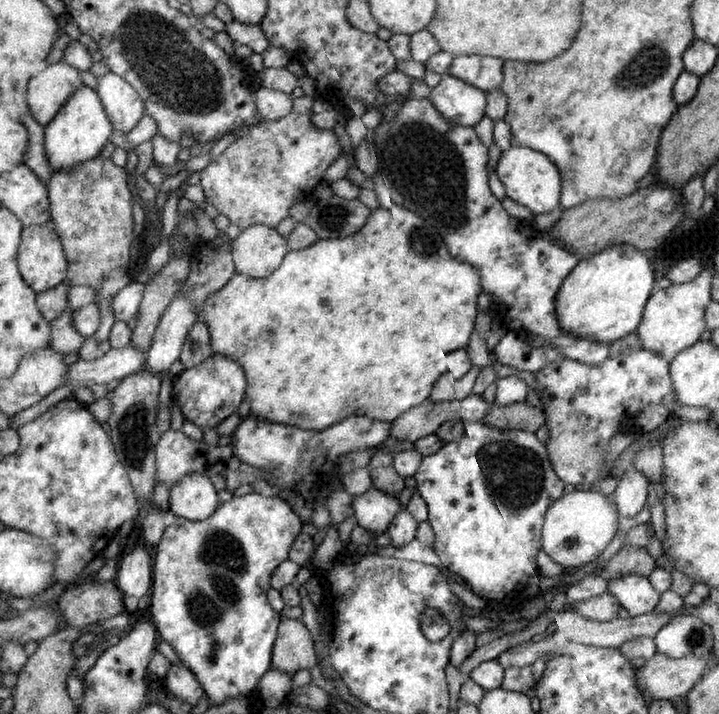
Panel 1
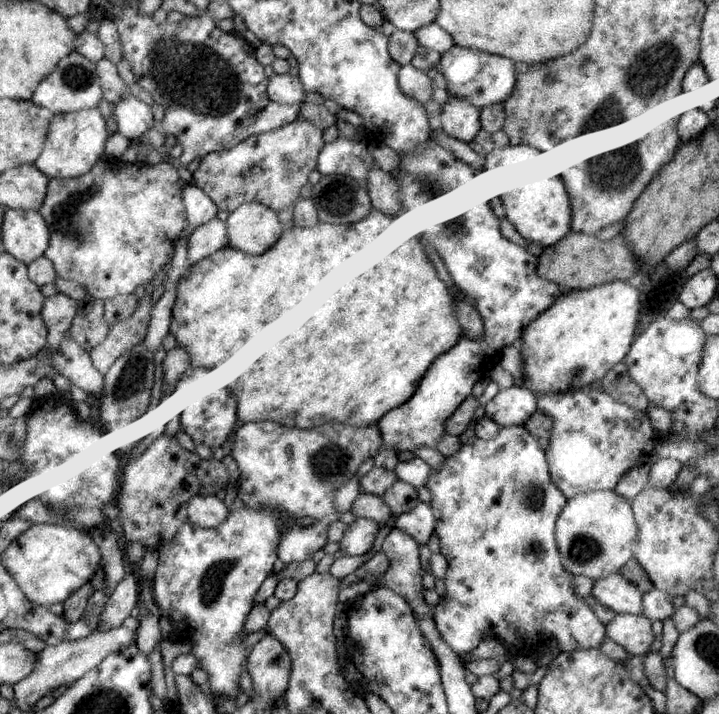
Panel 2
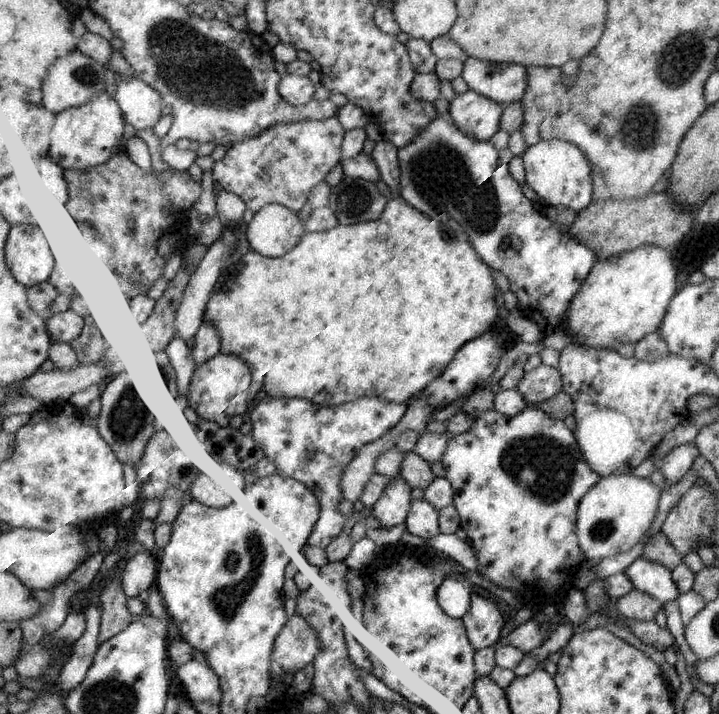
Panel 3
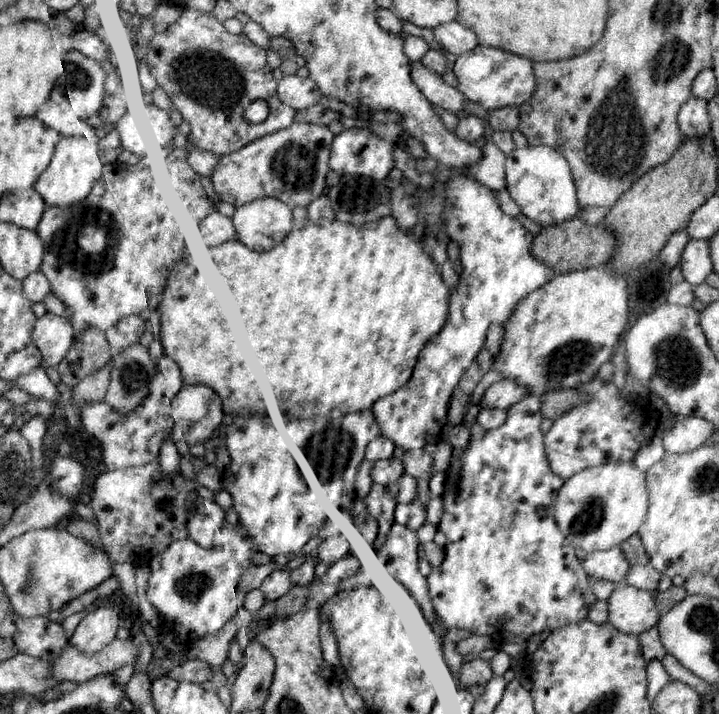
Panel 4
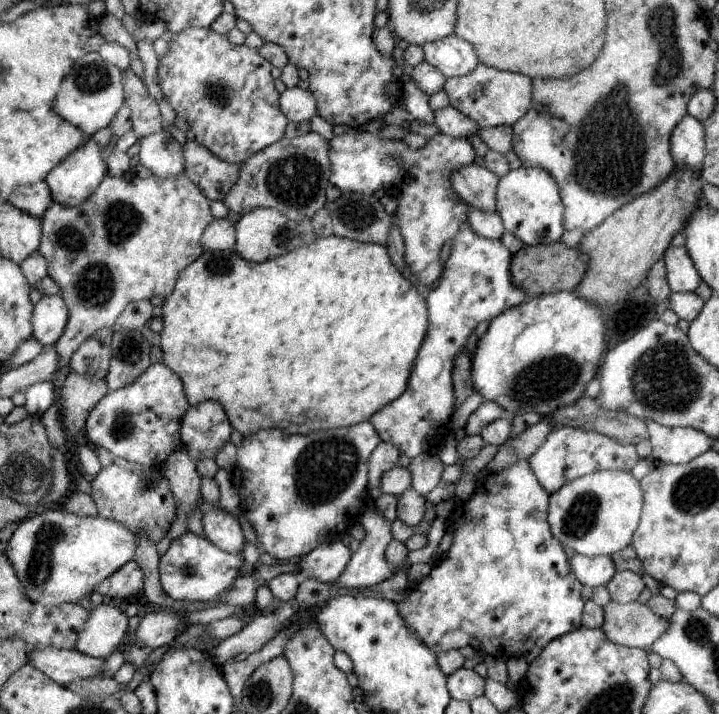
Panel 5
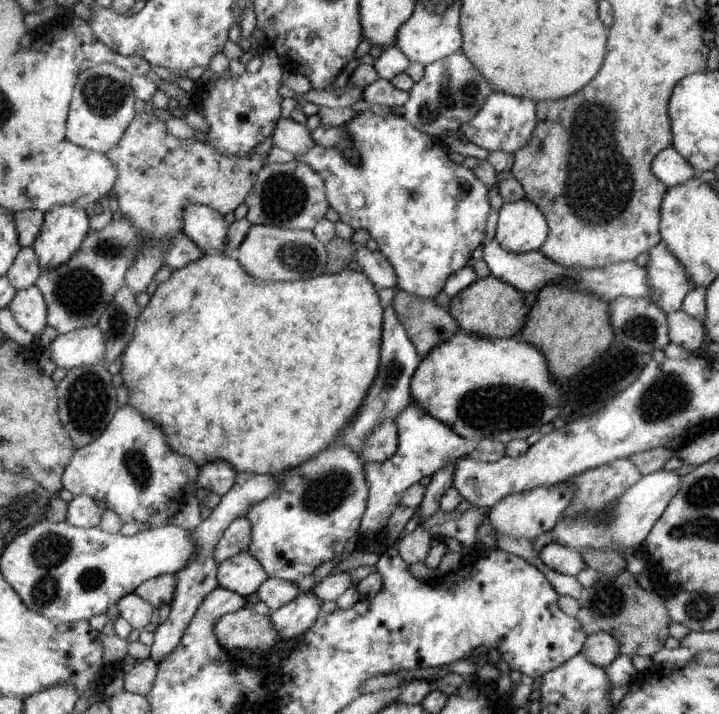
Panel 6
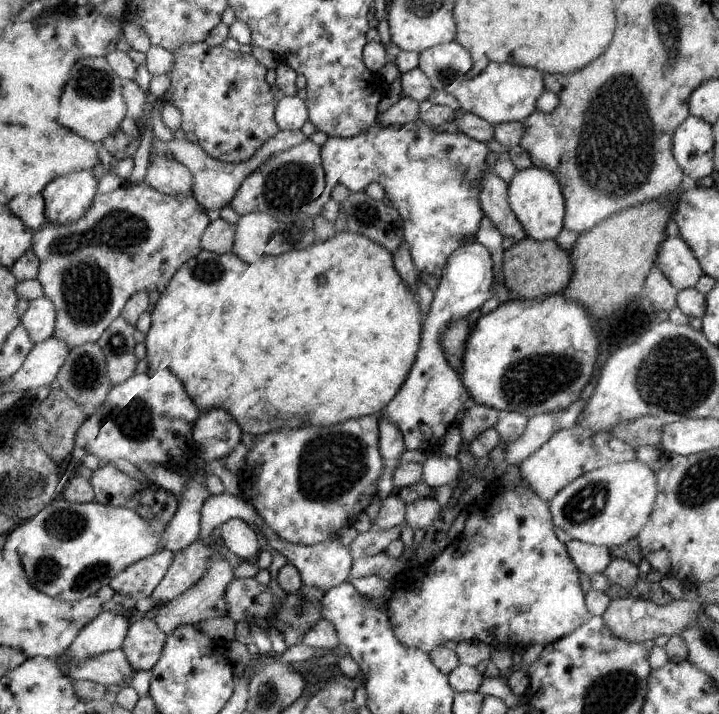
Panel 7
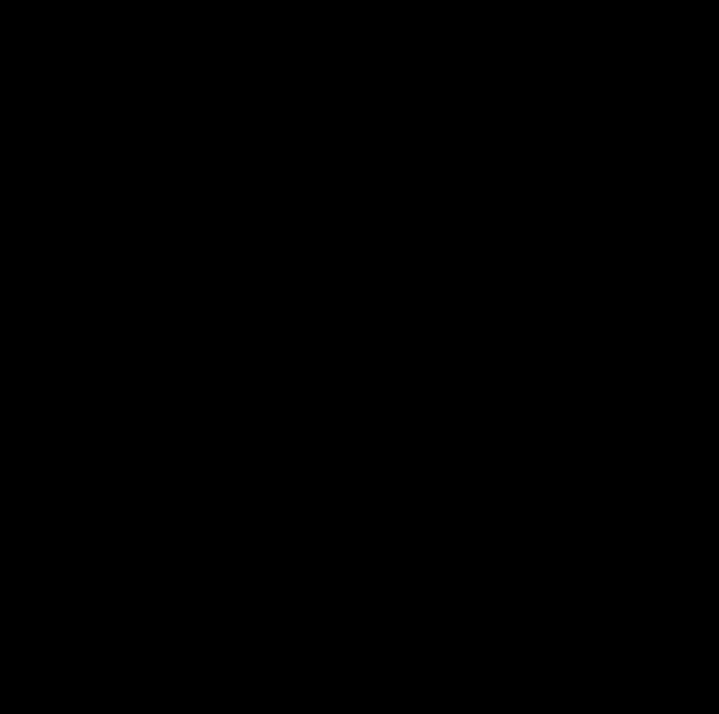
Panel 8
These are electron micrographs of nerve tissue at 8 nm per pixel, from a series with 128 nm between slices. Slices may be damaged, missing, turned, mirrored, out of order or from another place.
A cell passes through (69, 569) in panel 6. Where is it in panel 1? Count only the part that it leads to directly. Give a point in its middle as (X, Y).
(22, 565)

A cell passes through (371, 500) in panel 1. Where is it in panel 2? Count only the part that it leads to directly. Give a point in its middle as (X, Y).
(358, 538)

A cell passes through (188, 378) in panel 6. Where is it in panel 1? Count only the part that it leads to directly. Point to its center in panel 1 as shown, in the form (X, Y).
(363, 325)

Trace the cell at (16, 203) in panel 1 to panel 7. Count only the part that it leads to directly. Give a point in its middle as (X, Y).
(30, 208)

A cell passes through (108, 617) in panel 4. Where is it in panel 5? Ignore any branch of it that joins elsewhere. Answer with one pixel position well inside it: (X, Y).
(101, 637)

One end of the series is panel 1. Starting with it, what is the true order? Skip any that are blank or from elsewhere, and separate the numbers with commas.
1, 3, 2, 4, 5, 7, 6

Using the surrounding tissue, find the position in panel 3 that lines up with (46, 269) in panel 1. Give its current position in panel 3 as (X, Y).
(36, 271)

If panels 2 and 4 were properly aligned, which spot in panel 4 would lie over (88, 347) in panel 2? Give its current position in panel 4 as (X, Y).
(87, 368)

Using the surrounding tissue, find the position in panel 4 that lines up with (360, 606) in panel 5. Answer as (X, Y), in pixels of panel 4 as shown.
(349, 602)

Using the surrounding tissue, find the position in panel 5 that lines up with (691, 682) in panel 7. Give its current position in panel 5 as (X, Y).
(685, 688)

